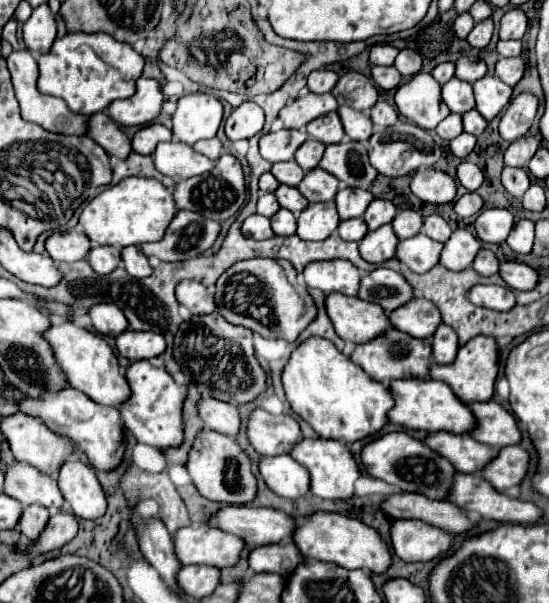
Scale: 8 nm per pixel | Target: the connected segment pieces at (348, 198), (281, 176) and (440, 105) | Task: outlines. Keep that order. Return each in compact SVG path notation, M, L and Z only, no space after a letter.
M343 187L337 191L335 195L335 203L337 203L337 213L341 219L353 219L353 217L361 217L363 211L367 209L367 205L373 201L375 197L359 187Z
M281 161L281 163L273 163L271 167L271 173L275 175L275 179L279 183L285 183L285 185L299 185L299 181L303 179L303 169L295 163L295 161Z
M423 71L397 89L395 105L405 119L421 129L435 129L449 115L449 107L441 99L441 85Z

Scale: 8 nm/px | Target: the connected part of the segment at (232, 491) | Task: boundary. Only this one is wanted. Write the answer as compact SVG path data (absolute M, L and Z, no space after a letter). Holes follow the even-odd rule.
M201 429L189 449L187 463L185 463L191 481L195 483L197 491L217 503L229 503L229 505L245 505L255 499L257 495L257 481L251 473L251 461L241 451L241 447L235 443L235 439L229 439L227 435L221 435L217 431ZM231 463L231 477L227 475Z

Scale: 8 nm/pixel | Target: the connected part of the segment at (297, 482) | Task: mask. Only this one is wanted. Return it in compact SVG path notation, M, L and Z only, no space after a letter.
M289 455L261 457L259 471L261 471L261 477L267 483L267 487L281 497L297 499L309 491L307 469L303 469Z

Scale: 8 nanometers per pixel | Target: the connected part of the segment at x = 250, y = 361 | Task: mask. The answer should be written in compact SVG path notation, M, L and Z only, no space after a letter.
M217 311L209 313L209 315L193 315L189 321L183 321L179 325L177 333L173 335L173 357L181 365L183 373L189 377L189 381L199 389L201 397L215 397L219 401L237 403L237 405L249 403L265 391L265 383L267 383L267 375L255 359L251 335L253 333L249 329L227 323Z

